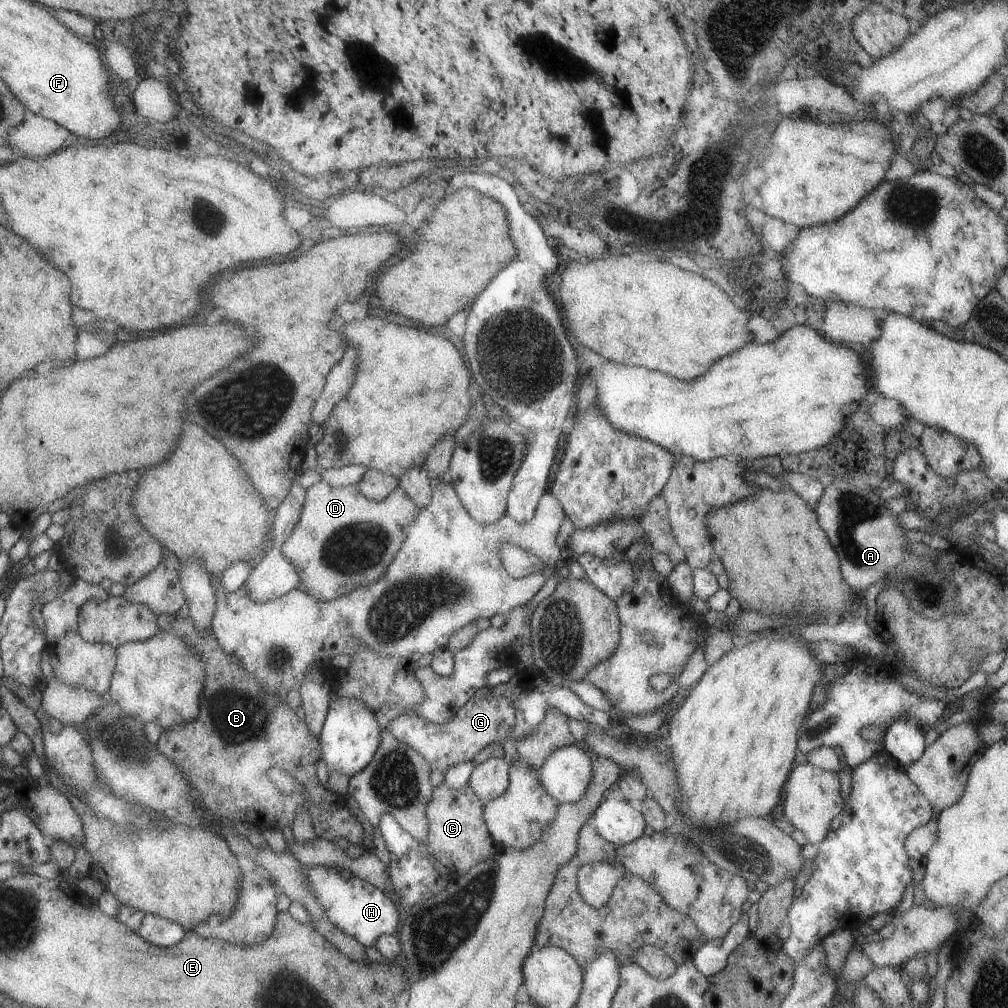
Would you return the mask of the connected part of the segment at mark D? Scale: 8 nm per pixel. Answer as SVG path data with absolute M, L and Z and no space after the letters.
M322 480L307 487L299 520L281 544L283 558L287 559L299 576L297 589L315 600L328 601L349 594L357 586L377 582L399 552L405 540L405 528L417 518L417 512L417 506L399 484L383 500L378 501L365 498L355 484L329 486Z

